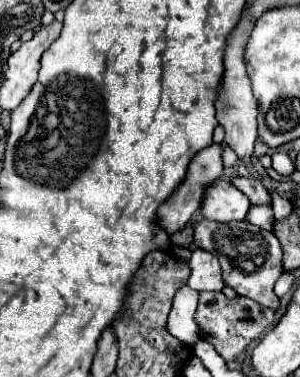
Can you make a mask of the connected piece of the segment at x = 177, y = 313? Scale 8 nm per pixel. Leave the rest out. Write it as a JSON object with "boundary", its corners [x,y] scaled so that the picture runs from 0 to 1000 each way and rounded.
{"boundary":[[[603,761],[577,788],[577,814],[557,851],[557,878],[590,894],[617,915],[650,915],[663,905],[663,873],[650,862],[650,820],[657,820],[663,775]]]}

